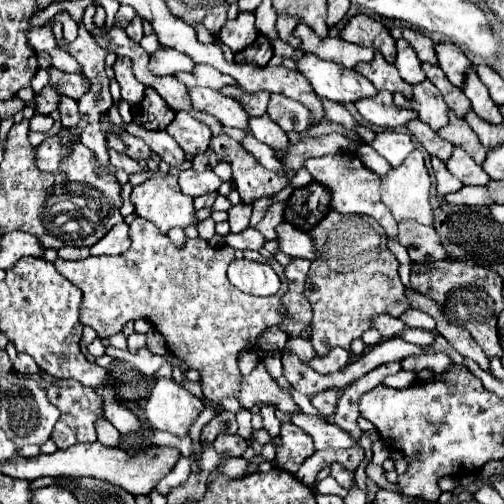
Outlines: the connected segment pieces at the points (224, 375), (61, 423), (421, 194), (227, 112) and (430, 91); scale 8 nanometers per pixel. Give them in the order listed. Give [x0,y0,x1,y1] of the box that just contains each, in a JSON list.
[[56,216,286,402],[32,376,102,448],[382,150,434,226],[188,88,248,130],[394,80,448,130]]

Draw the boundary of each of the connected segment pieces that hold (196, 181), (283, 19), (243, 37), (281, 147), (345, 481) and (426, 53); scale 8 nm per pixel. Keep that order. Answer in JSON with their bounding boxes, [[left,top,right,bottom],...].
[[178,168,222,198],[276,16,300,46],[218,12,258,52],[250,113,288,158],[330,464,356,490],[402,28,438,64]]

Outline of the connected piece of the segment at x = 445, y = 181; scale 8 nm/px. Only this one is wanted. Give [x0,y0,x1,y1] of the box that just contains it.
[432,158,462,196]

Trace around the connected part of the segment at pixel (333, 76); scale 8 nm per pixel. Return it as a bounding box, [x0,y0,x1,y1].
[296,54,378,104]

